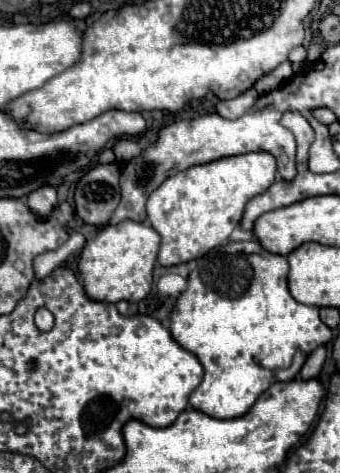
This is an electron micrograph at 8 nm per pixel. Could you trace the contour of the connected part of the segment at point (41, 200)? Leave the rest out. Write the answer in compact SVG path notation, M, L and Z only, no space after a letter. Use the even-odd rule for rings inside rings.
M45 184L45 188L37 188L37 192L29 194L27 204L35 216L49 216L57 206L57 188L49 184Z

